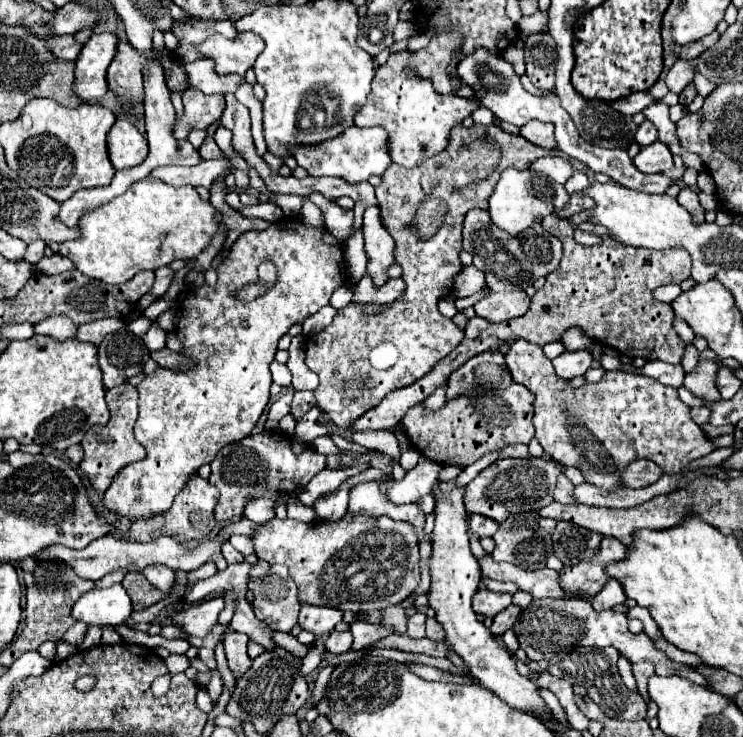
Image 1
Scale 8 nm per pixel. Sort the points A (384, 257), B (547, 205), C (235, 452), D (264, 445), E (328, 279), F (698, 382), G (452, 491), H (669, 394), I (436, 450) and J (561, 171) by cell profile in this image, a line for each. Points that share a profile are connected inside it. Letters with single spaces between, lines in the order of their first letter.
A
B
C D
E
F
G
H
I
J

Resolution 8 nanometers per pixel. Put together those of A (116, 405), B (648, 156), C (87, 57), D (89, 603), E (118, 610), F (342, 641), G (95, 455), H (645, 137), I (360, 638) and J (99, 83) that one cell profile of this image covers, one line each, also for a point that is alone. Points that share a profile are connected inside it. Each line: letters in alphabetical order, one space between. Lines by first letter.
A G
B
C J
D E
F
H
I

